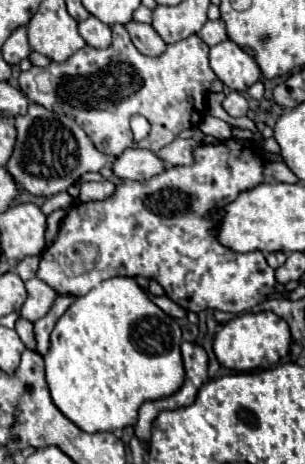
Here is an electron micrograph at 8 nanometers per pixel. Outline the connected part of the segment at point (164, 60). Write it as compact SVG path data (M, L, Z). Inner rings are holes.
M115 24L109 48L97 50L85 46L61 64L51 62L47 68L33 66L31 70L21 72L19 86L35 104L75 118L99 152L119 156L125 148L147 148L159 152L173 142L181 130L199 126L207 116L205 102L213 80L217 80L217 76L209 66L209 46L197 34L167 44L165 54L149 58L137 52L127 28ZM134 113L145 116L151 124L149 136L139 144L133 142L130 128Z

